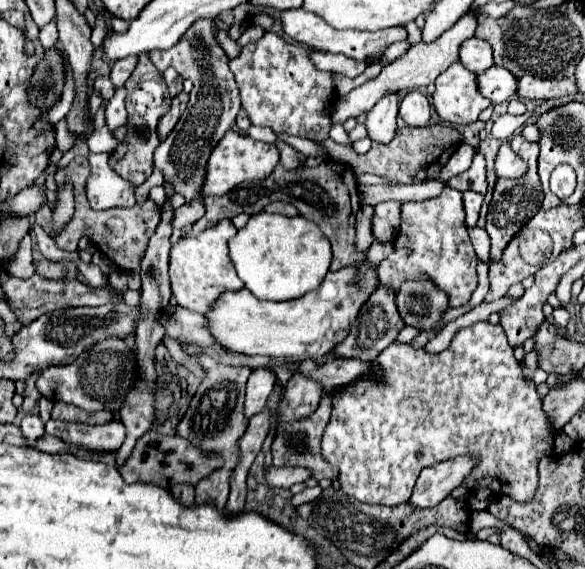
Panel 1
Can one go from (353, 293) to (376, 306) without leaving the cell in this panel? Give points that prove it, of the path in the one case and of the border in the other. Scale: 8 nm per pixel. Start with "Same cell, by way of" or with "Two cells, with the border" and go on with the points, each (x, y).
Two cells, with the border (329, 355), (341, 341), (344, 341), (352, 324), (356, 321), (360, 308), (374, 293), (379, 283)

